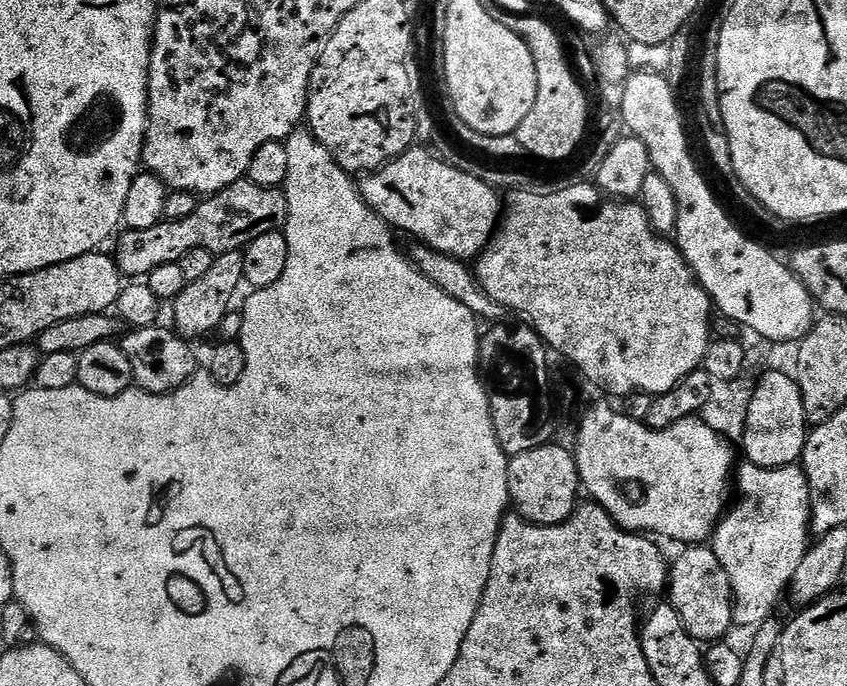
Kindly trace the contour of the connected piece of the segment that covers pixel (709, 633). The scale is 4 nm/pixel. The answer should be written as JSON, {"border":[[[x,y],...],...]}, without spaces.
{"border":[[[688,546],[677,560],[670,564],[670,579],[666,589],[667,599],[673,610],[682,618],[682,626],[698,642],[720,642],[728,631],[733,631],[732,622],[732,587],[722,562],[708,546]]]}

